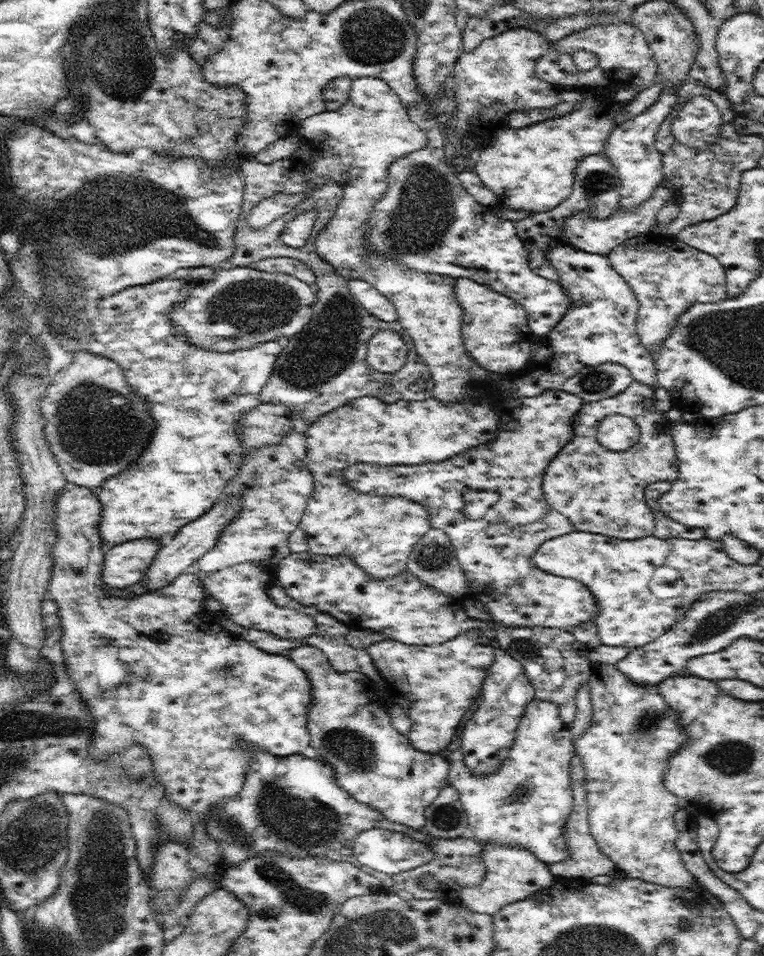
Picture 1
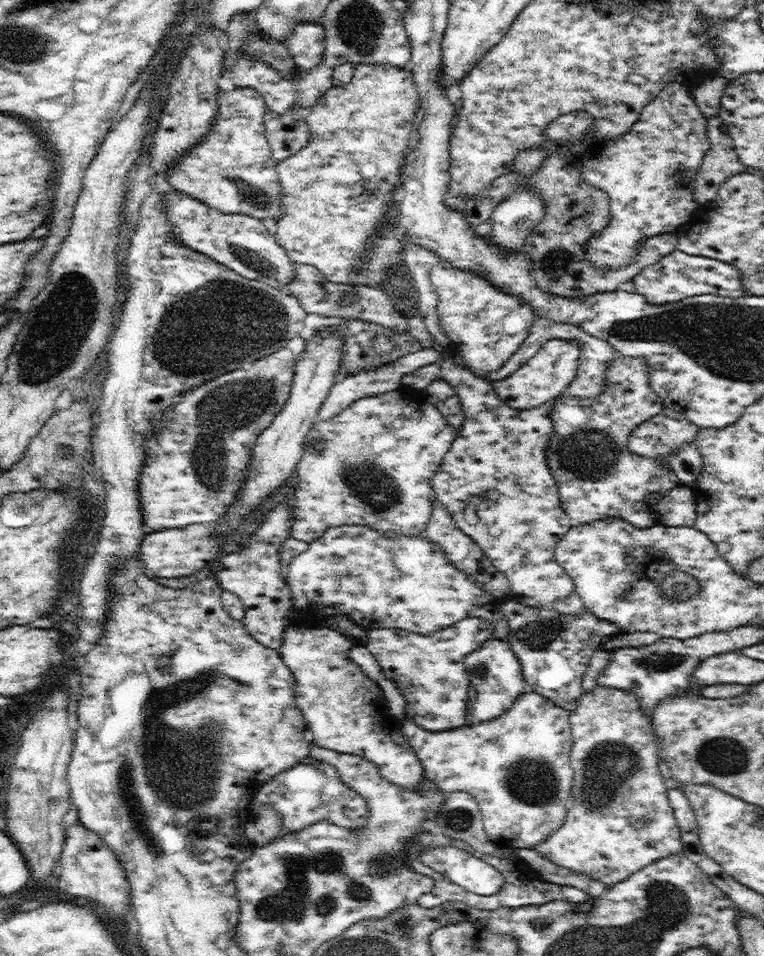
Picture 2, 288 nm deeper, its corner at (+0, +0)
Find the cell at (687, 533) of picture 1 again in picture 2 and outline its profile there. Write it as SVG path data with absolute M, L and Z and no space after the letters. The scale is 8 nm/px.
M677 484L671 492L667 492L655 506L655 522L657 526L671 526L671 528L693 528L695 526L695 512L697 500L691 488Z

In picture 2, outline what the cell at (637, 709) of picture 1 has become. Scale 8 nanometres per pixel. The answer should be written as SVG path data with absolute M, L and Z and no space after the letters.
M595 686L591 692L583 692L575 710L569 712L569 726L573 736L569 756L573 788L567 818L553 836L545 838L533 850L561 868L599 880L605 888L627 880L631 874L657 860L681 854L681 832L673 816L673 808L669 806L667 786L659 770L659 744L651 728L651 718L641 708L635 694L609 686Z

